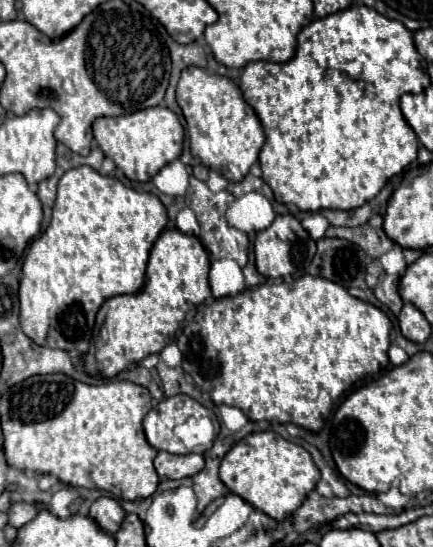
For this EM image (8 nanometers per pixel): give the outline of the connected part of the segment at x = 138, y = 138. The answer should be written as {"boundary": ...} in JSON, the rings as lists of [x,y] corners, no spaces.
{"boundary":[[[157,105],[121,117],[99,117],[93,123],[93,135],[103,153],[115,161],[127,179],[149,181],[163,165],[181,155],[185,131],[171,109]]]}

